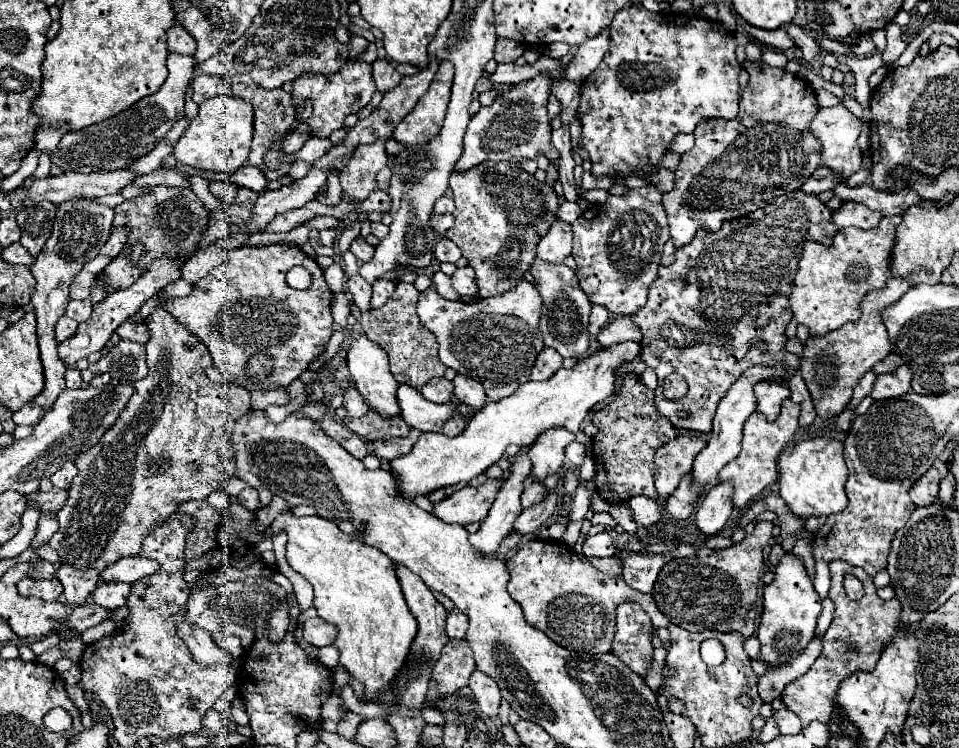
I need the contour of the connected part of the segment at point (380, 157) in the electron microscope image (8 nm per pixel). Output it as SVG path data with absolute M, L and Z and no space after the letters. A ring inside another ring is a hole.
M373 142L357 148L339 174L343 192L355 202L367 200L369 194L377 190L377 172L387 164L389 154L385 150L385 142Z

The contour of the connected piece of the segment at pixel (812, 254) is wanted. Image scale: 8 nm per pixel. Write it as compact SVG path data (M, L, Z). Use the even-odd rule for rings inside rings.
M885 216L875 228L843 228L835 234L831 246L817 242L805 242L799 268L795 274L795 288L789 296L793 318L805 324L811 336L823 336L841 328L847 322L855 322L861 316L861 300L869 290L883 288L891 274L891 258L895 248L895 232L901 216ZM851 276L865 276L851 280Z

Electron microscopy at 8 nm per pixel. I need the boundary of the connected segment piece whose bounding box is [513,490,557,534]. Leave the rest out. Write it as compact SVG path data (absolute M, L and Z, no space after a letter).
M549 490L547 496L541 500L541 504L535 504L533 508L527 508L519 514L519 518L513 524L513 532L521 532L521 534L535 532L537 528L541 528L547 522L555 506L557 506L557 492Z

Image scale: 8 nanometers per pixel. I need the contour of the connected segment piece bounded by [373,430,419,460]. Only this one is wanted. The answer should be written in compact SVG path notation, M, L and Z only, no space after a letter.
M413 430L407 438L375 440L375 442L373 442L373 454L375 454L379 460L395 460L395 458L399 458L399 456L405 456L407 452L411 452L417 436L419 436L419 432Z

